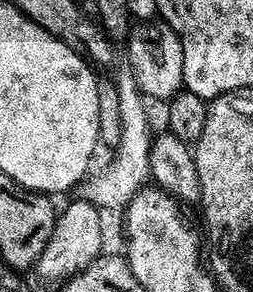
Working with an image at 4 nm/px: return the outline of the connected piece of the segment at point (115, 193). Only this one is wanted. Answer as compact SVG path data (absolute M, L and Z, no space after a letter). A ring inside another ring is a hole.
M121 61L118 72L114 74L118 90L118 107L120 109L120 124L122 135L120 142L114 149L115 155L128 156L128 169L118 158L112 159L104 168L96 174L91 173L74 186L72 196L75 201L90 203L99 210L125 209L131 197L137 194L149 179L150 173L150 140L152 129L148 126L147 103L136 84L135 74L132 72L131 64ZM94 174L94 175L93 175Z

